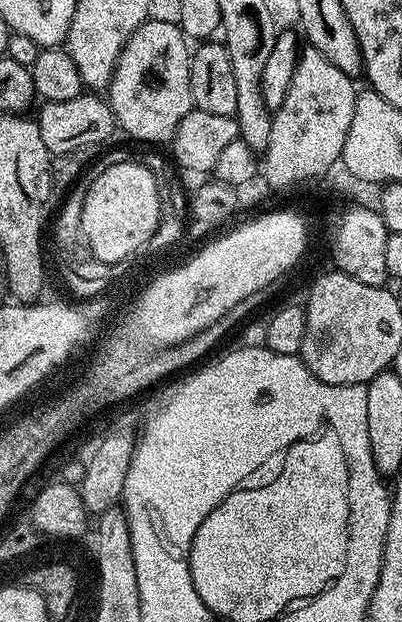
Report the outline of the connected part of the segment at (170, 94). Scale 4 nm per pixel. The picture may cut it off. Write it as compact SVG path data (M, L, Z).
M149 18L126 41L106 88L106 102L117 128L140 143L167 144L176 132L178 121L194 109L190 93L191 64L190 43L179 26Z

